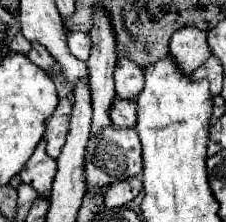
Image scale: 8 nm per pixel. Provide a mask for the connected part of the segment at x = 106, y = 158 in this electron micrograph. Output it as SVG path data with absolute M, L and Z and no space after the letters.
M109 128L101 138L91 138L85 152L85 170L87 170L87 188L97 192L105 186L125 180L129 176L139 176L143 170L143 156L141 156L141 142L135 130L117 130Z

